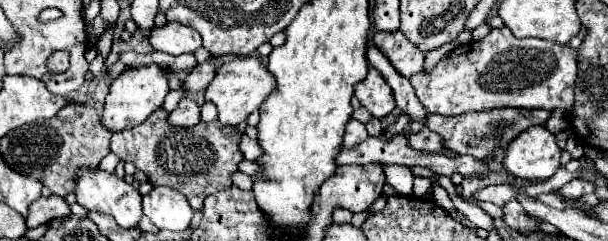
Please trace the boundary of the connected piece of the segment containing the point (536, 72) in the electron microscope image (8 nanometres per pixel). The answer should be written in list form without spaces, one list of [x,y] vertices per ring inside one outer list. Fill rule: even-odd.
[[[506,27],[500,29],[492,29],[484,39],[480,41],[470,41],[466,45],[458,45],[452,53],[448,53],[448,57],[444,57],[442,61],[438,61],[438,65],[430,71],[430,73],[416,73],[410,81],[412,87],[416,89],[416,95],[420,99],[420,103],[426,107],[428,113],[440,113],[440,115],[460,115],[460,113],[468,113],[468,111],[486,111],[486,109],[496,109],[496,107],[522,107],[522,109],[566,109],[568,113],[572,111],[574,105],[574,81],[576,81],[576,71],[578,71],[578,51],[572,49],[570,45],[560,45],[560,43],[552,43],[552,41],[542,41],[542,39],[516,39]]]

